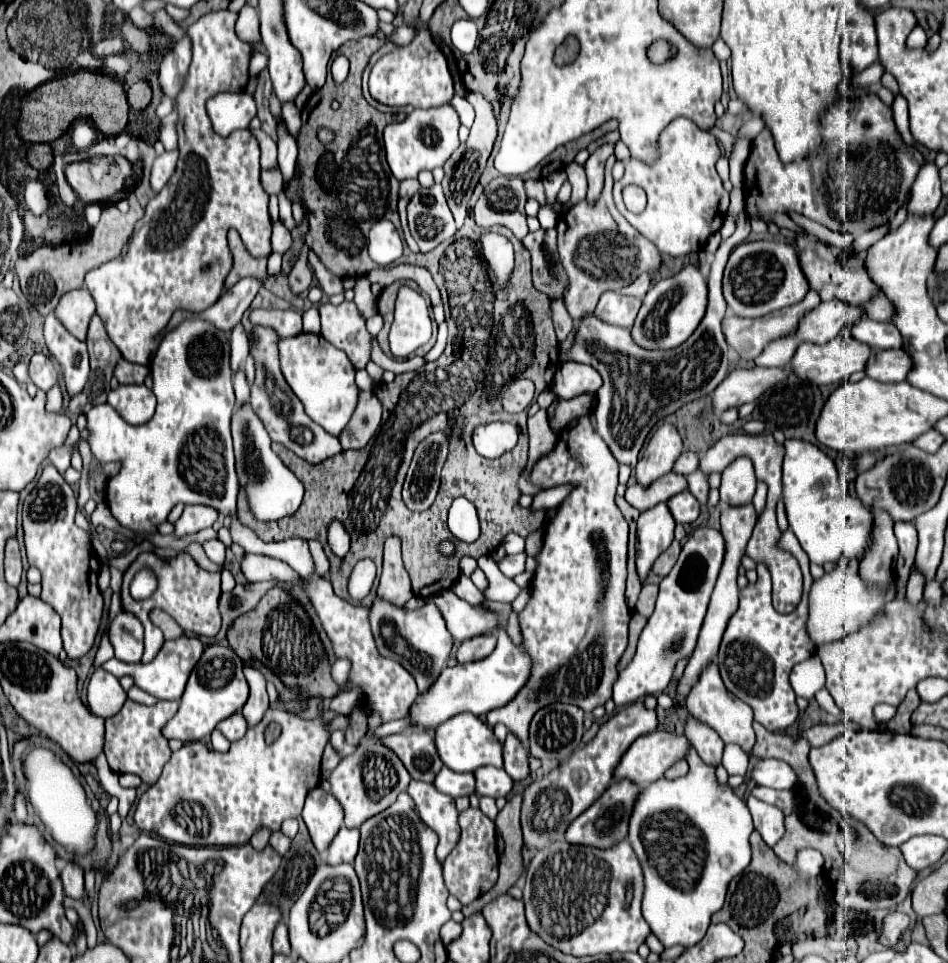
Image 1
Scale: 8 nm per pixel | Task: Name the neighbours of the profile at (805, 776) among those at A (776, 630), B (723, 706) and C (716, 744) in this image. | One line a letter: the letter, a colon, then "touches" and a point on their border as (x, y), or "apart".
A: touches (767, 729)
B: touches (755, 738)
C: apart

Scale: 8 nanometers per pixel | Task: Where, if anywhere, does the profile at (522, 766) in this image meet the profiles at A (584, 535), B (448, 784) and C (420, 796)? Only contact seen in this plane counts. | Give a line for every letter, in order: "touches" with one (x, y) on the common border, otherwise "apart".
A: touches (518, 737)
B: apart
C: apart

